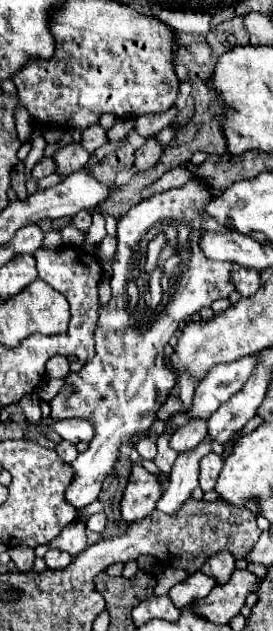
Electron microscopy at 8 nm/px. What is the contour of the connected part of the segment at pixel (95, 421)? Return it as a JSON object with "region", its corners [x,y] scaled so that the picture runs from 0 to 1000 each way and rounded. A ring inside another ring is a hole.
{"region":[[[700,282],[656,298],[560,307],[553,314],[480,326],[480,333],[465,333],[465,339],[429,355],[429,399],[414,406],[407,437],[414,469],[399,482],[363,488],[363,520],[348,526],[355,561],[289,590],[260,590],[238,599],[231,618],[179,637],[187,666],[304,662],[348,678],[348,694],[333,697],[326,710],[260,732],[275,758],[245,770],[238,792],[282,808],[355,792],[370,764],[414,748],[465,691],[531,685],[560,672],[575,650],[604,640],[619,621],[648,609],[641,590],[604,577],[597,552],[656,513],[685,507],[685,501],[722,498],[744,485],[773,485],[802,472],[832,472],[861,460],[839,444],[853,418],[758,412],[736,399],[722,406],[722,380],[729,368],[744,368],[736,336],[766,317],[773,301],[744,288]],[[597,349],[656,349],[656,355],[700,361],[707,406],[700,418],[685,418],[685,428],[641,450],[641,469],[604,463],[604,479],[560,482],[546,456],[553,441],[538,441],[538,434],[509,434],[509,422],[538,422],[546,368]]]}

